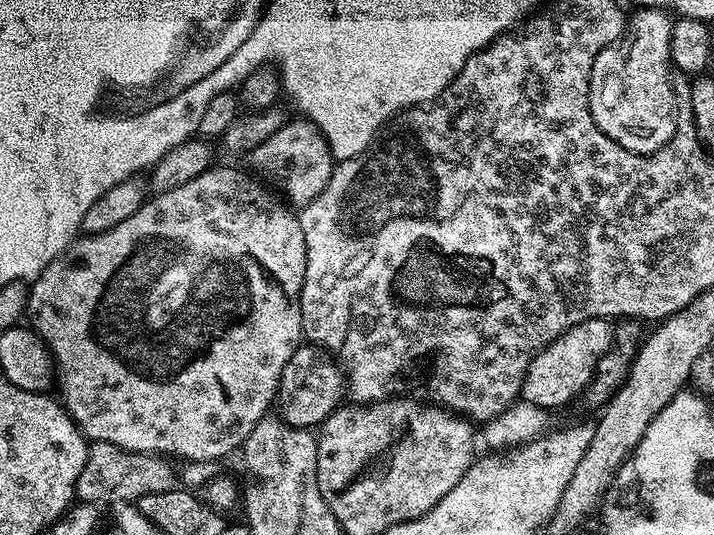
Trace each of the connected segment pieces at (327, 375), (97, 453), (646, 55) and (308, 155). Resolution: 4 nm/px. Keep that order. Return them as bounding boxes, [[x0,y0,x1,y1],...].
[[274,346,346,430],[75,440,174,505],[588,7,676,156],[250,118,334,208]]

